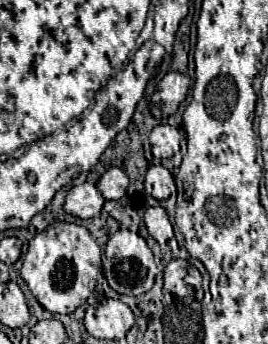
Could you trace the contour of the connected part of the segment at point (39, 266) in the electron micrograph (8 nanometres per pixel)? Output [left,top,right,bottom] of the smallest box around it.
[21,222,101,314]

